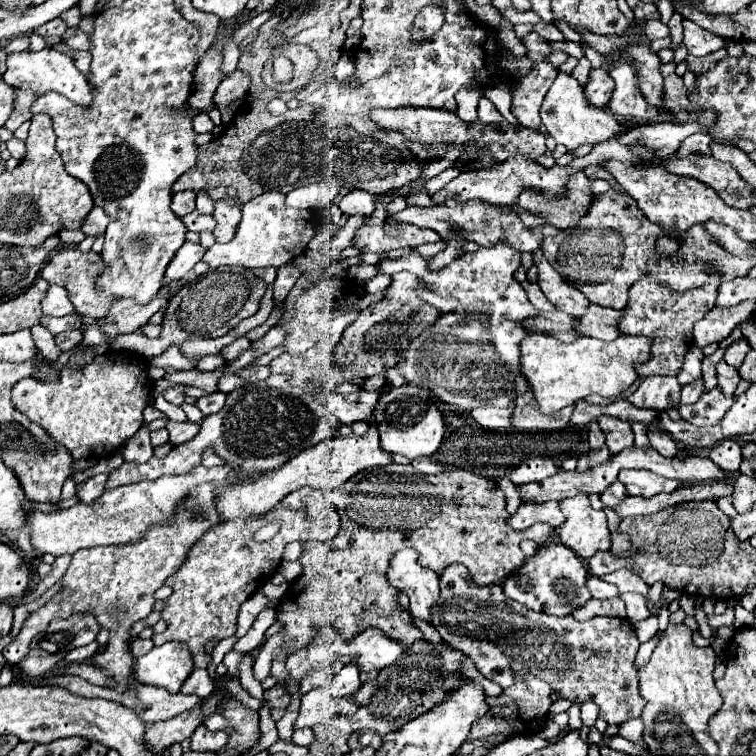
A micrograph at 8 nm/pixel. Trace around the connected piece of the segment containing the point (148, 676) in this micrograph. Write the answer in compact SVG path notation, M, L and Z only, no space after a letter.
M170 641L138 657L134 665L134 677L138 683L164 687L170 693L178 693L192 669L194 661L188 647L178 641Z

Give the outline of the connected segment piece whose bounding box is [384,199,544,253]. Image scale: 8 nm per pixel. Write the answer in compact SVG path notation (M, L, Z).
M446 199L444 203L438 203L438 205L432 205L432 207L408 205L404 211L398 211L398 213L388 215L384 219L384 225L400 225L400 223L416 225L420 229L424 229L424 227L432 229L442 239L448 239L450 233L454 229L458 229L460 235L464 235L468 241L474 241L478 245L492 245L492 243L496 243L500 239L506 239L514 249L528 251L528 253L534 253L536 249L540 249L540 245L544 241L544 235L534 233L532 229L522 225L518 213L512 211L512 207L508 207L508 205L490 205L490 203L480 201L480 199L466 201L466 203L460 203L456 199Z

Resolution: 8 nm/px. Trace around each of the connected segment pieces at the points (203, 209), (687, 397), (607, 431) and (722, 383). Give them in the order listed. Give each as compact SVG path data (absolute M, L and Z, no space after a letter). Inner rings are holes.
M202 191L202 193L198 193L198 197L196 197L196 209L198 209L200 213L212 213L212 211L214 211L214 201Z
M702 377L700 379L696 379L696 381L692 381L690 385L684 385L684 389L682 389L682 399L680 399L680 405L686 405L686 403L694 403L700 395L704 393L704 381L702 381Z
M600 415L598 425L602 427L602 431L606 435L606 445L608 445L610 453L620 453L622 449L634 445L634 433L632 433L628 421L622 421L622 419L610 417L610 415Z
M726 361L718 363L716 371L718 371L718 387L724 391L726 397L734 397L736 387L738 387L738 381L740 381L738 371L734 367L730 367Z

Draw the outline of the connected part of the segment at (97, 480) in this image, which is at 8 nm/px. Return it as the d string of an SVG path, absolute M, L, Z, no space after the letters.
M98 473L98 475L92 475L90 479L86 479L84 483L80 483L76 487L76 497L84 503L92 503L98 495L104 493L104 483L106 483L108 475L106 473Z

